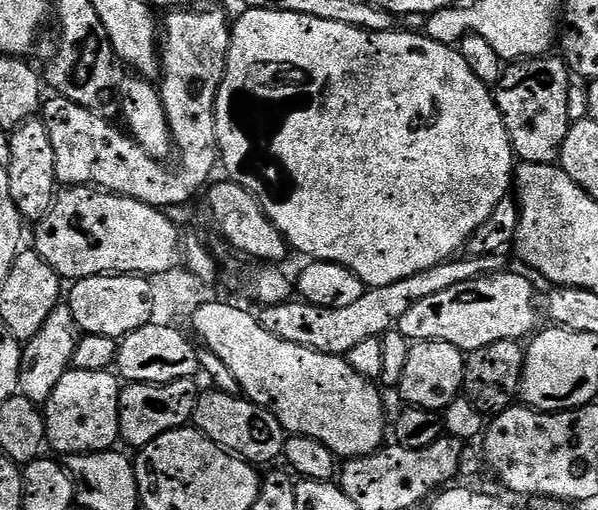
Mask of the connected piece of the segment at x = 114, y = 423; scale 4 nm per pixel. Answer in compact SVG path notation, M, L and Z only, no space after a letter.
M67 371L57 389L47 398L43 420L47 426L46 446L60 456L109 451L120 442L119 392L121 380L111 371Z

